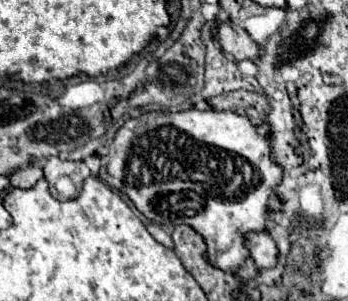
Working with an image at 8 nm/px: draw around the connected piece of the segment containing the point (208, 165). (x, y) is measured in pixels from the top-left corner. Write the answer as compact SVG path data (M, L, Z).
M187 109L187 111L179 111L179 113L161 113L161 111L153 111L153 113L145 113L137 119L129 119L115 135L113 143L111 143L111 153L101 157L101 171L99 171L101 179L105 183L109 183L113 189L125 193L135 207L153 223L157 225L191 225L199 235L205 237L207 243L207 253L209 259L215 267L223 269L223 271L235 271L237 267L241 267L247 259L249 259L249 251L245 247L245 235L249 231L265 231L265 215L267 215L267 203L269 199L275 195L275 187L281 183L283 179L283 169L273 163L271 159L271 141L269 137L263 137L257 133L257 129L251 125L251 121L243 115L237 115L233 111L199 111L199 109Z

